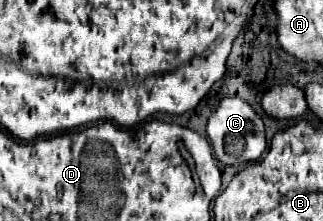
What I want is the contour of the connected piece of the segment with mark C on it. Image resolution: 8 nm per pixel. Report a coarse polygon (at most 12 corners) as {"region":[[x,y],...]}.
{"region":[[239,97],[223,99],[207,139],[225,165],[255,163],[263,119]]}

